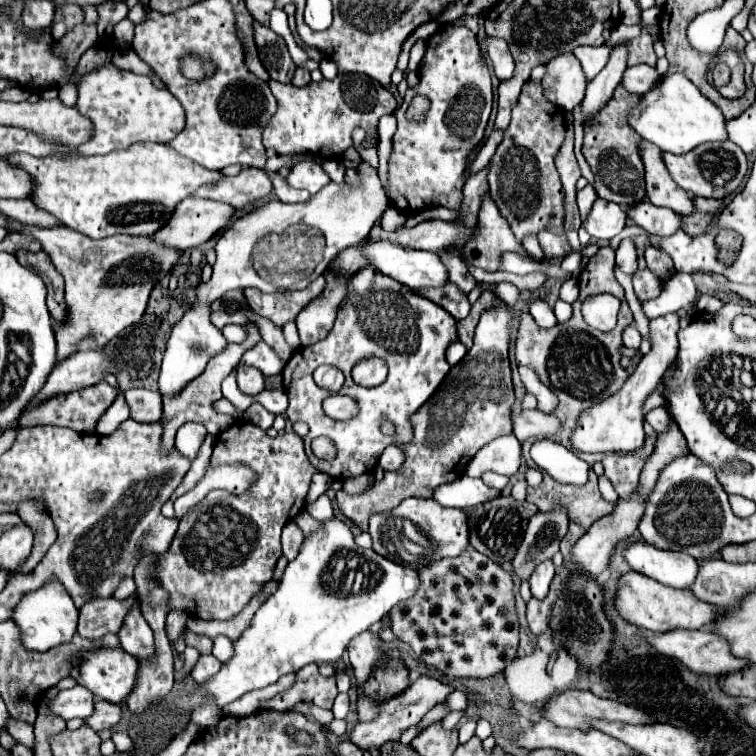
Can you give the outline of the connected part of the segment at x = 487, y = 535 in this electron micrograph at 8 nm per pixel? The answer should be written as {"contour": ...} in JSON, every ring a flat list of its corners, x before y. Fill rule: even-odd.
{"contour":[[500,496,490,502,484,502,468,512,468,532,470,532,470,546,482,552,484,556,492,558,496,564,512,562,516,550,520,548,530,518,538,512,538,508,530,502,516,502,512,496]]}

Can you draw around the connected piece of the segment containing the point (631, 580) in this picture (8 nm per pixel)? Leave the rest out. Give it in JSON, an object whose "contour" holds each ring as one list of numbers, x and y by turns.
{"contour":[[634,570,620,576,618,590,614,596,614,608,626,622,632,622,634,626,646,628,650,632,668,632,674,628,690,628,690,630,704,628,708,622,712,622,714,614,718,614,716,606,700,602,690,590,664,586]]}

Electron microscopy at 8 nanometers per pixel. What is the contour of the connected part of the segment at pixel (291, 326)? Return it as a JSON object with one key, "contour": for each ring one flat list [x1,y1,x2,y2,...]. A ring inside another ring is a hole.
{"contour":[[290,320,290,322,286,322,284,326,282,326,282,330,284,330,284,336,286,336,286,342,292,346,292,348,298,348,300,344,300,338,298,338,298,330,296,330,296,322,294,320]]}

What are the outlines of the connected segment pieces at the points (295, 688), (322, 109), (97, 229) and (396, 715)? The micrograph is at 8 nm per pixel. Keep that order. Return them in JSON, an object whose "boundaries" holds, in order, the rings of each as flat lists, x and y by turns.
{"boundaries":[[[304,666,302,670,296,672,296,680,288,690,276,694,274,698,262,700,260,708,288,712,300,700,312,702,320,708,332,708,332,702,336,696,338,696,336,674,330,678,324,678,318,674,318,666]],[[338,74,334,80,310,82,304,88,294,84,282,84,276,80,268,82,278,110,268,120,262,130,262,140,266,150,274,150,280,156,286,154,314,154,328,160,340,160,348,148,356,148,352,132,364,128,366,138,360,142,360,148,378,146,378,120,384,114,396,110,396,98,390,90,382,88,376,80,364,74,352,74,352,98,350,98,350,74]],[[132,144,126,150,116,150,104,156,68,156,68,158,34,158,30,154,12,154,6,158,10,166,22,168,28,172,34,180,34,192,30,194,30,200,36,208,52,214,62,226,76,230,88,238,106,238,114,234,152,234,158,230,158,226,164,226,164,222,170,218,174,206,192,196,200,186,220,180,220,172,202,168,200,164,180,158,170,146,166,144]],[[420,676,412,686,408,686,404,692,400,692,398,696,390,698,384,702,384,710,380,712,380,718,376,718,376,722,368,722,368,724,356,724,350,732,348,732,348,740,352,744,356,744,358,748,362,750,370,750,370,748,380,748,382,744,390,742,390,740,400,740,400,734,402,730,418,724,422,720,422,716,434,708,436,704,444,702,446,696,452,692,450,686,434,680,434,678,428,678,428,676]]]}

